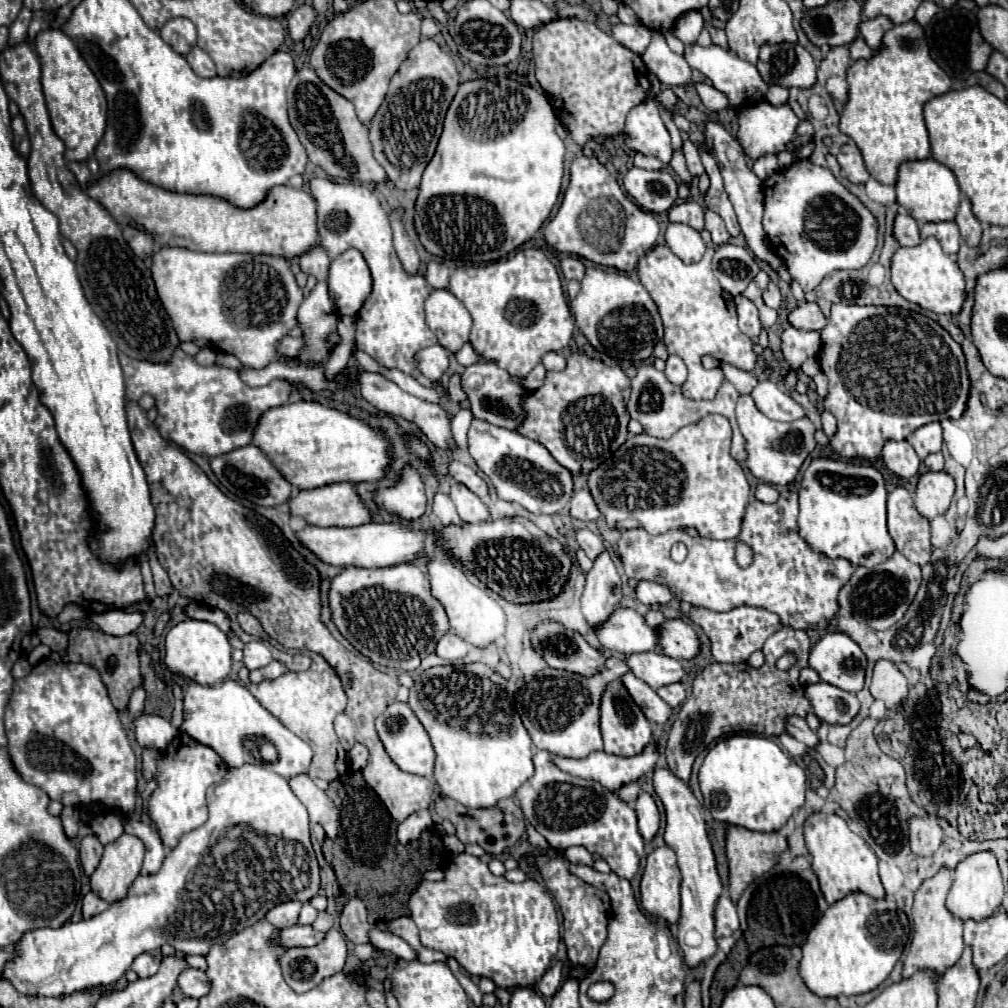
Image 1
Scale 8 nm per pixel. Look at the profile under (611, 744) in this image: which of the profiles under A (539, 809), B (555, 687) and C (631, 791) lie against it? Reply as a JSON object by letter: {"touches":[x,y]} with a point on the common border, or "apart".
{"A":"apart","B":{"touches":[599,712]},"C":"apart"}

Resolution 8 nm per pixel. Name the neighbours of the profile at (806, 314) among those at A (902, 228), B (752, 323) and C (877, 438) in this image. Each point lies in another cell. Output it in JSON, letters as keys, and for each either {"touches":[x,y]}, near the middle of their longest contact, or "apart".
{"A":"apart","B":"apart","C":{"touches":[825,325]}}

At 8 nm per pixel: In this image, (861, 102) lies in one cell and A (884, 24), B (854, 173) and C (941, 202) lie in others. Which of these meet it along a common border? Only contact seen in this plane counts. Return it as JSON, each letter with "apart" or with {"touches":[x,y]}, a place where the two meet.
{"A":{"touches":[882,37]},"B":{"touches":[862,156]},"C":{"touches":[905,161]}}

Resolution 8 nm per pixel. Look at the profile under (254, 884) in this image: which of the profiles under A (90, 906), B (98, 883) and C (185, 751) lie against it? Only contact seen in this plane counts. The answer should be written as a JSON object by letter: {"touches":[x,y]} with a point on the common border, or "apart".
{"A":{"touches":[97,913]},"B":{"touches":[128,891]},"C":{"touches":[195,827]}}

